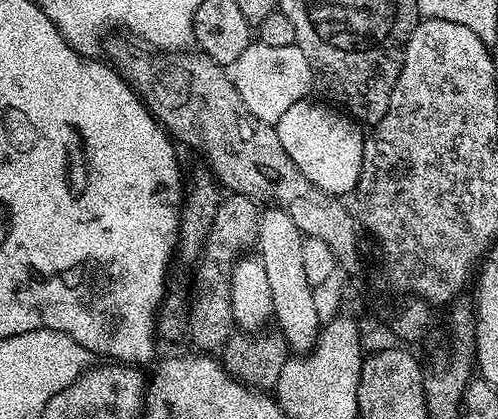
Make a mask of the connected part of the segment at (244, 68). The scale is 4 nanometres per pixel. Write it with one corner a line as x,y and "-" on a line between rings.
251,41
248,49
236,57
232,68
232,78
236,85
236,93
248,109
260,121
273,125
278,124
280,117
296,101
307,98
315,86
314,74
308,65
308,57
296,45
264,45

